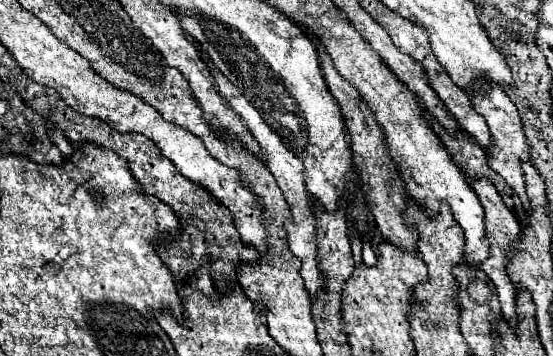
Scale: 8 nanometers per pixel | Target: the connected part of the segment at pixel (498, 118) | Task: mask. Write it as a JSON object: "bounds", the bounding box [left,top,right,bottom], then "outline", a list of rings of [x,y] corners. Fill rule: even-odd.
{"bounds":[470,87,530,213],"outline":[[[494,87],[494,91],[490,91],[490,95],[486,95],[486,99],[474,99],[474,95],[470,95],[472,103],[474,103],[474,109],[486,119],[488,123],[488,129],[496,141],[494,145],[494,155],[488,157],[488,165],[504,177],[504,181],[518,193],[524,209],[530,213],[530,201],[528,201],[528,195],[526,195],[526,183],[524,183],[524,173],[522,173],[522,163],[524,161],[530,161],[530,145],[526,141],[526,135],[524,135],[524,127],[522,127],[522,119],[518,115],[518,109],[516,105],[510,101],[510,97],[502,91],[502,87]]]}

